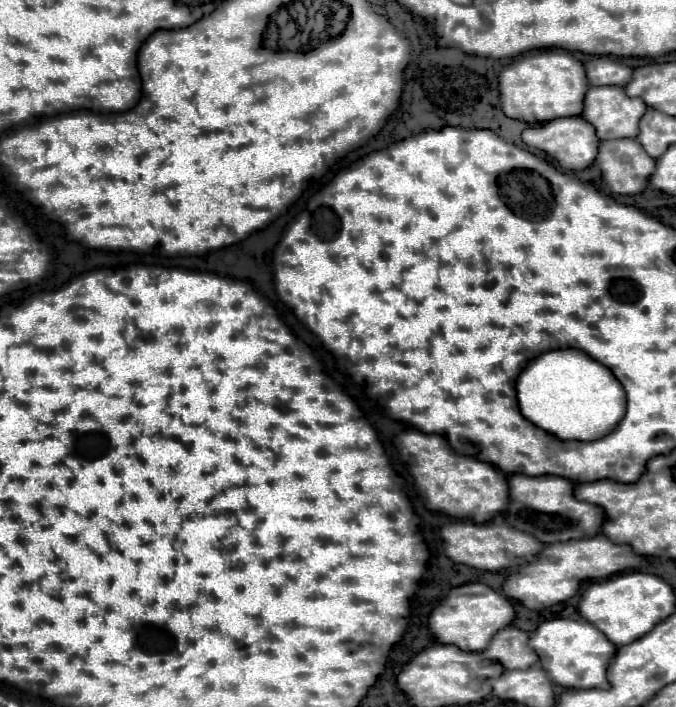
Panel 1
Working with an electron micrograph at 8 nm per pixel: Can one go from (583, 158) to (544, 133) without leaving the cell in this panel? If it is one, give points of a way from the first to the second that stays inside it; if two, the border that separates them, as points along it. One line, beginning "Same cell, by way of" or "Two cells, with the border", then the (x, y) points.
Same cell, by way of (586, 156), (569, 130)

